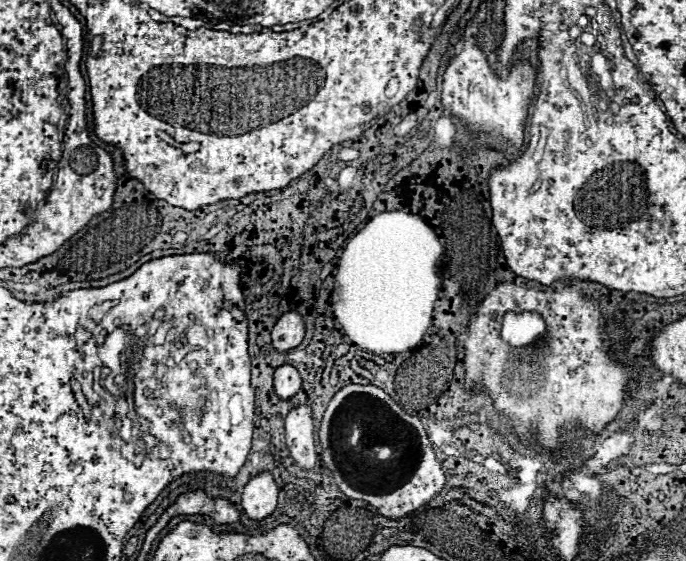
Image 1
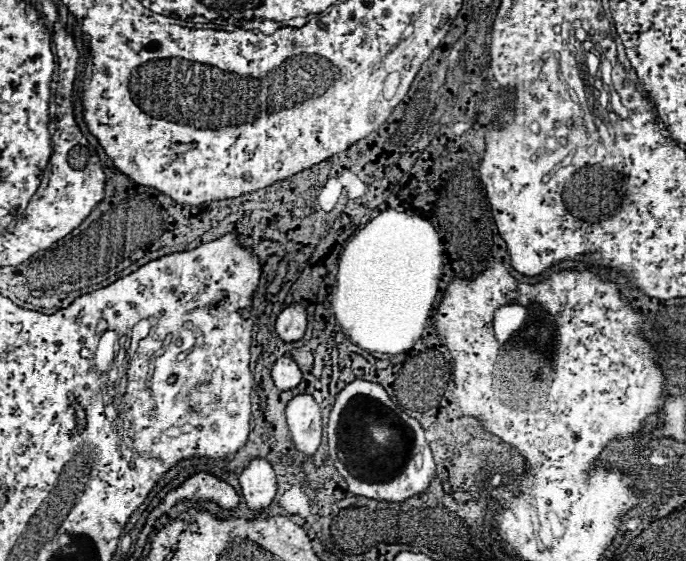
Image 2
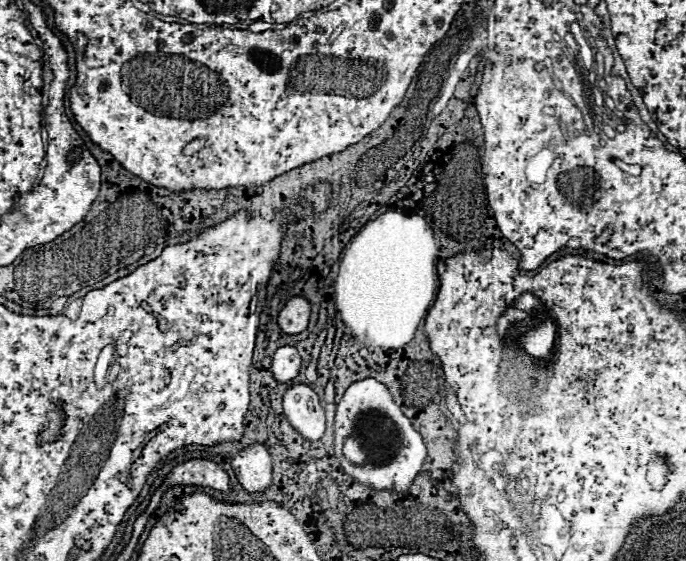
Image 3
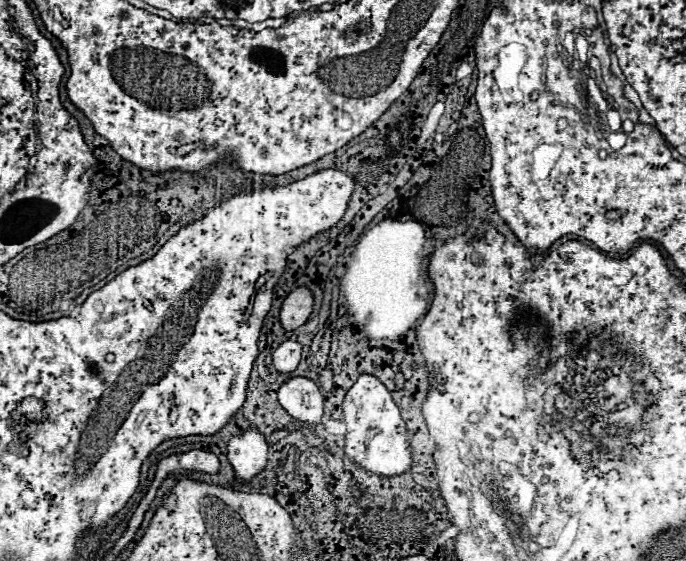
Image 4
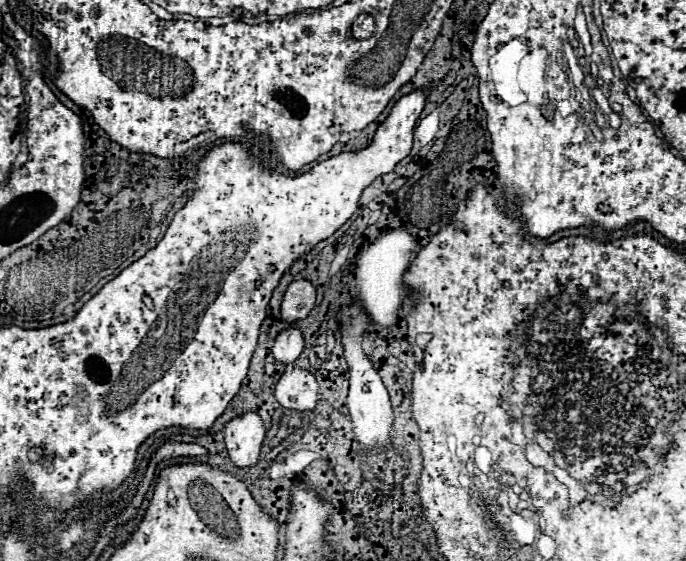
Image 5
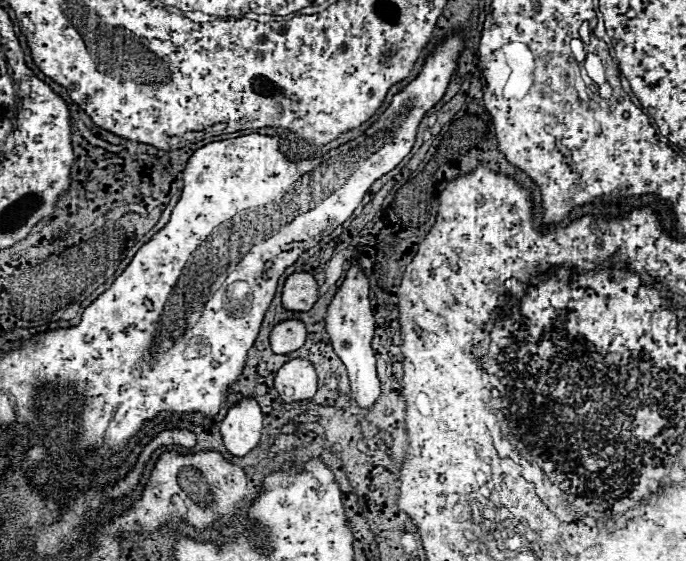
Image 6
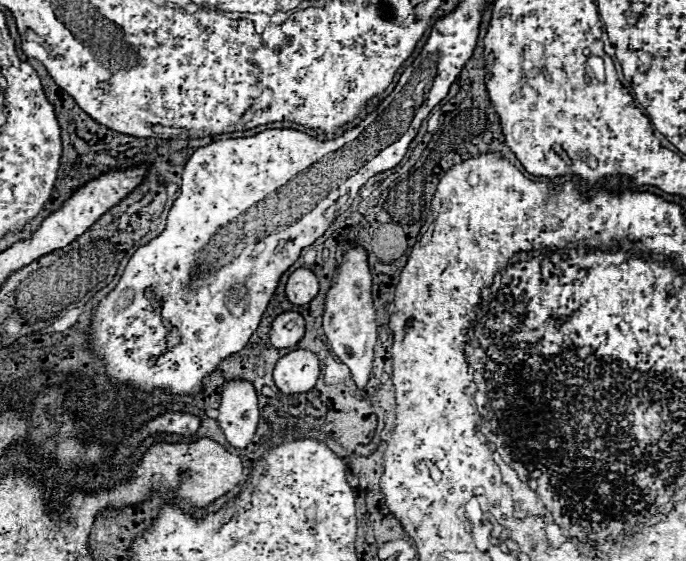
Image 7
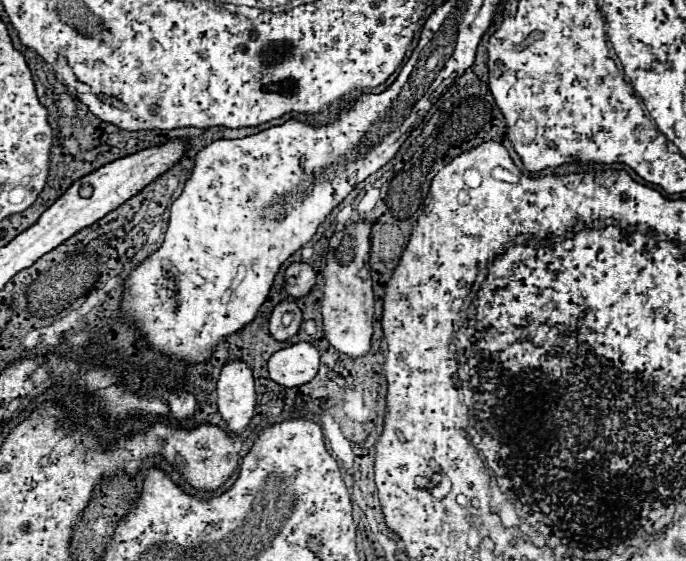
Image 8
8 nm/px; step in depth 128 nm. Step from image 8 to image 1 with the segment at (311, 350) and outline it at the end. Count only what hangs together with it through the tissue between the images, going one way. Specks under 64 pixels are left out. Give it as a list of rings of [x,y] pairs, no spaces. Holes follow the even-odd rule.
[[[298,406],[286,416],[286,446],[300,468],[312,470],[316,466],[314,422],[308,406]]]

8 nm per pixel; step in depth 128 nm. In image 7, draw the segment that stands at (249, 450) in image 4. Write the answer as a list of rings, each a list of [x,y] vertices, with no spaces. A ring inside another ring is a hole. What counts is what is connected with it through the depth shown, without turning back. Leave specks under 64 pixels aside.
[[[246,380],[226,382],[218,412],[218,424],[226,440],[234,448],[246,448],[252,442],[260,420],[254,386]]]

